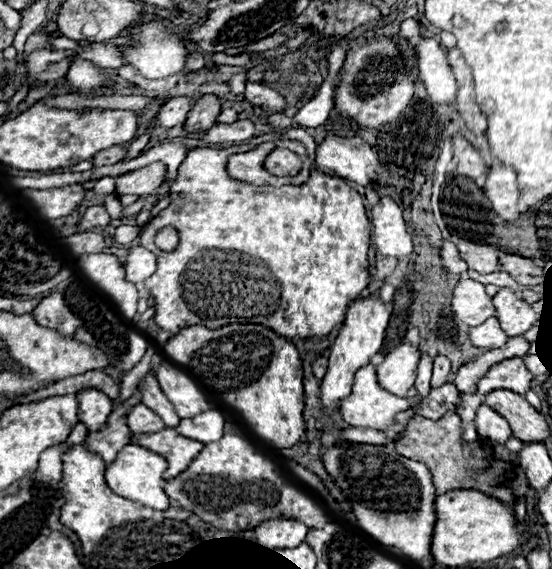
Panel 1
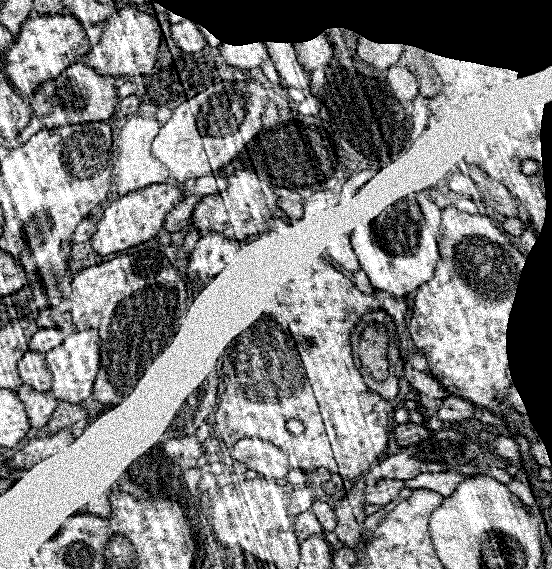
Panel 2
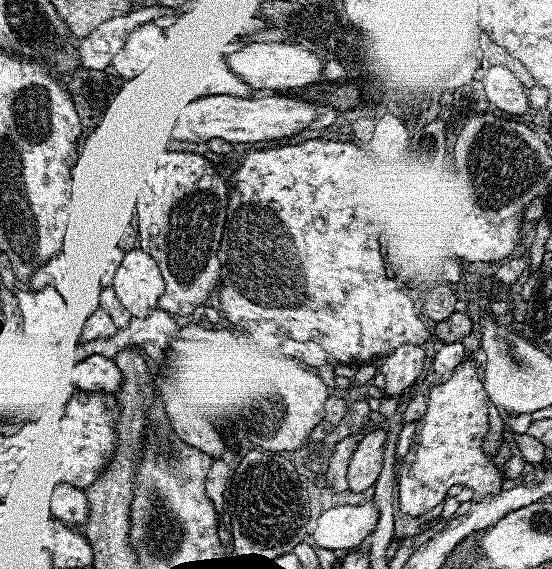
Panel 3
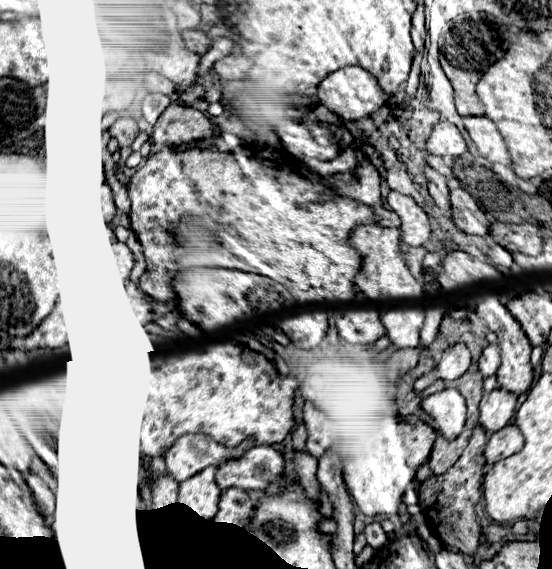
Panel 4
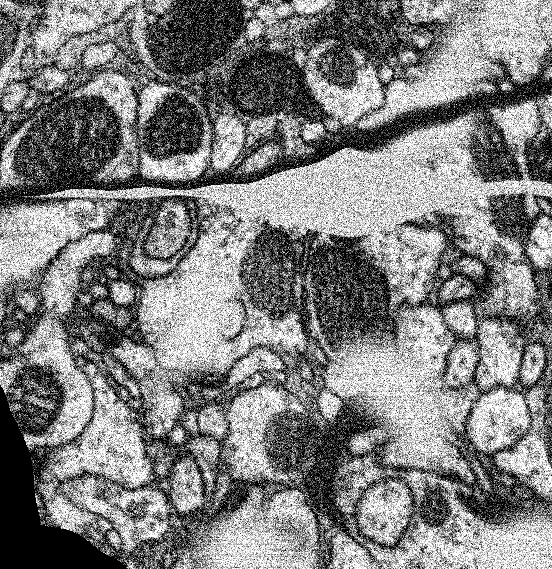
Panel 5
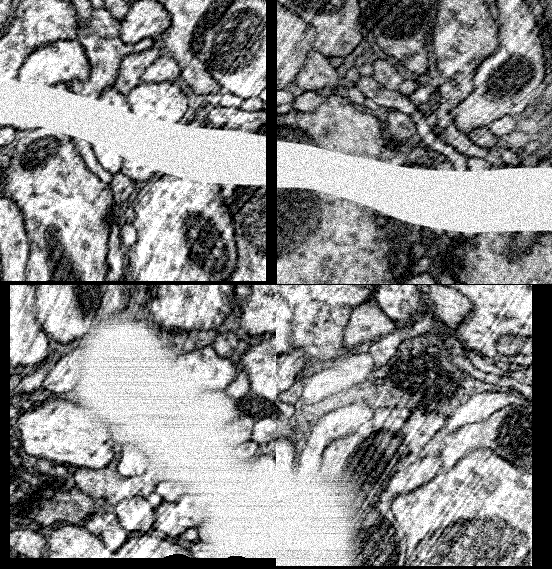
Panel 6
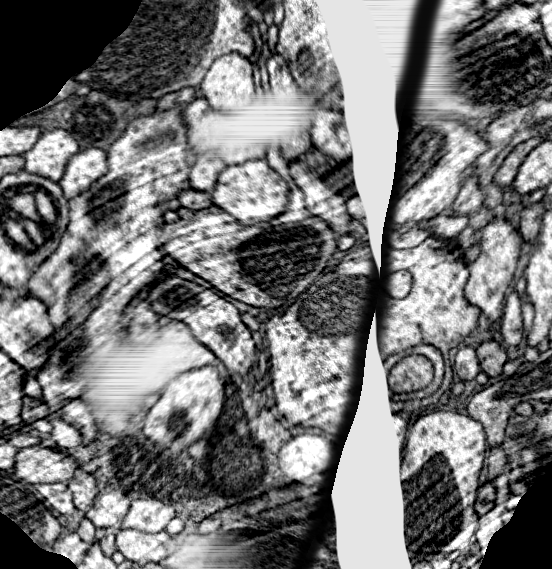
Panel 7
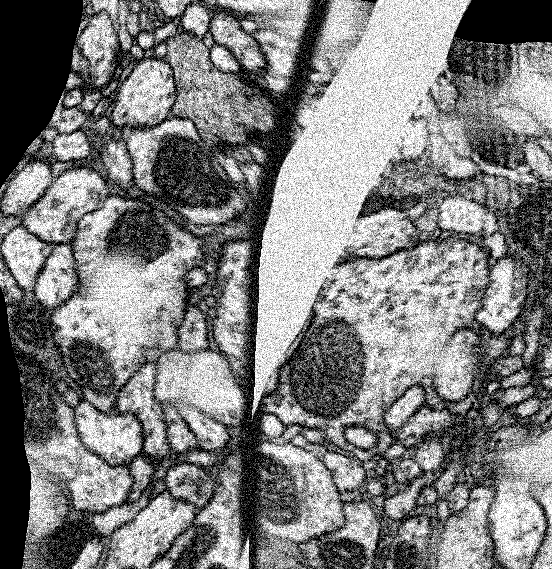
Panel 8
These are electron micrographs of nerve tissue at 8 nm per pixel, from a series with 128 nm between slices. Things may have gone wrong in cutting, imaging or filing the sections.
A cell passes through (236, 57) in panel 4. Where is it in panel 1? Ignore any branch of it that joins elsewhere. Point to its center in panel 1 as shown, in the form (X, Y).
(236, 84)

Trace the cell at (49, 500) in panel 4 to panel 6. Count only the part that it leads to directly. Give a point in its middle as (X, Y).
(5, 135)

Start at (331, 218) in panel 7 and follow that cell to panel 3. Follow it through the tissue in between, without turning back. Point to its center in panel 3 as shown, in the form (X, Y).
(151, 334)

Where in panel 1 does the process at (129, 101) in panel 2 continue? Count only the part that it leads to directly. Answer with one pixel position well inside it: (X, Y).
(441, 364)

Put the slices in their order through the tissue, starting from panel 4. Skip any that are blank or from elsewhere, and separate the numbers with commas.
4, 6, 8, 1, 3, 7, 5, 2

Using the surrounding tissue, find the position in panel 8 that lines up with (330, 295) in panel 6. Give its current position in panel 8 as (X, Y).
(429, 307)

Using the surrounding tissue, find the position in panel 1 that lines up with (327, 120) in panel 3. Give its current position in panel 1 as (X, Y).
(381, 305)

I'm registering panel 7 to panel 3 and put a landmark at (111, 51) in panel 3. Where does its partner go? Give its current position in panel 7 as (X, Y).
(161, 334)

